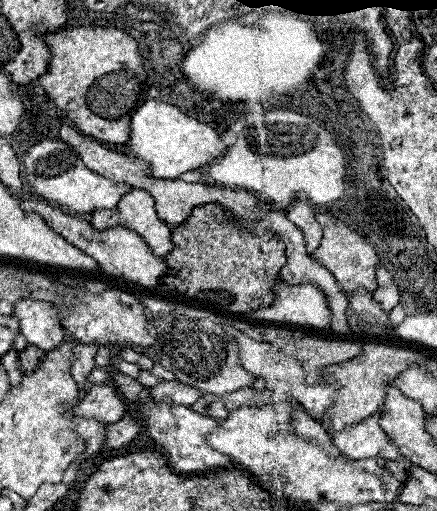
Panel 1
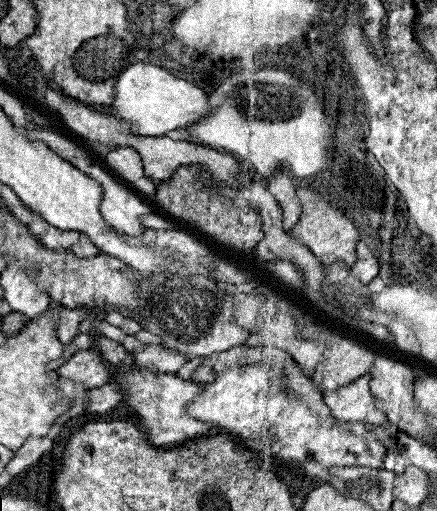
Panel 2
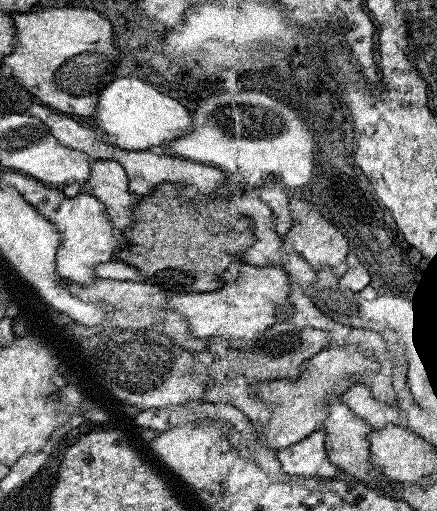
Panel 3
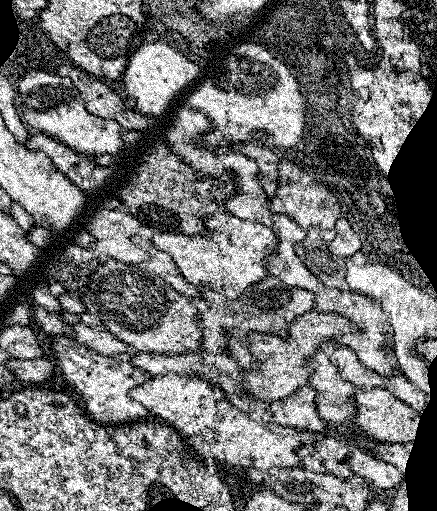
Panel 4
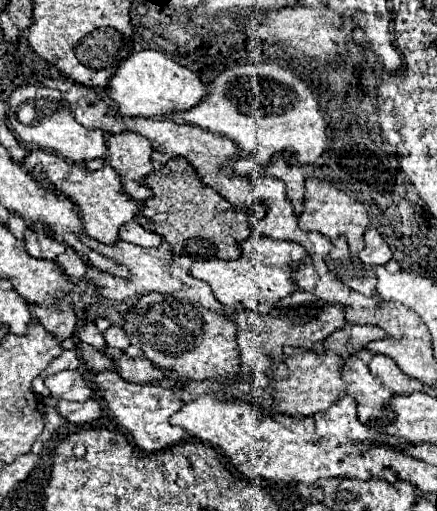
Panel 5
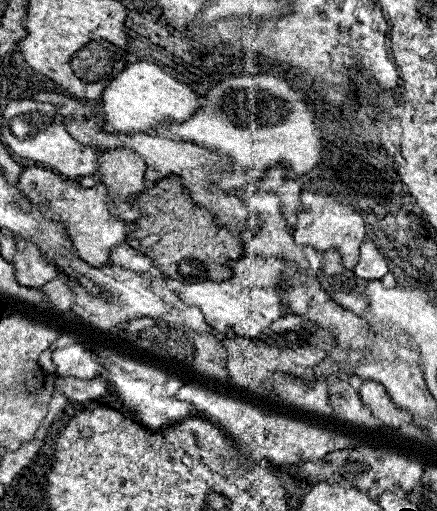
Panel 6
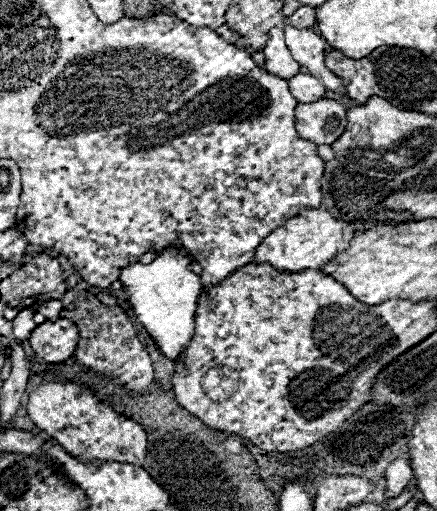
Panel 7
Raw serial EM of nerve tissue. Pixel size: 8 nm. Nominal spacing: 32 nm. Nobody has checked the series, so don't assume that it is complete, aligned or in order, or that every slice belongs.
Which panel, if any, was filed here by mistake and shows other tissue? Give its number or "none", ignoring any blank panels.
7

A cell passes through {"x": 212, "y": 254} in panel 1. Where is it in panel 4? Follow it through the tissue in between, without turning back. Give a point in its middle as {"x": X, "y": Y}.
{"x": 164, "y": 192}

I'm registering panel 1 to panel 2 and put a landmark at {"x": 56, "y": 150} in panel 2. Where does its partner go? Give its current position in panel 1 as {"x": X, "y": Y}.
{"x": 52, "y": 225}

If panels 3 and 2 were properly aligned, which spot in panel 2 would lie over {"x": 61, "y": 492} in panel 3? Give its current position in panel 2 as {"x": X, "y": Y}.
{"x": 64, "y": 478}

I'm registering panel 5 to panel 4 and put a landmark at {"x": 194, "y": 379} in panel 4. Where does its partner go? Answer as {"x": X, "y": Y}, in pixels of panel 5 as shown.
{"x": 234, "y": 396}

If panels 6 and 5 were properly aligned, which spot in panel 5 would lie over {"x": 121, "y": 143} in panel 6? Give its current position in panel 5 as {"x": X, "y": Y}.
{"x": 126, "y": 127}

